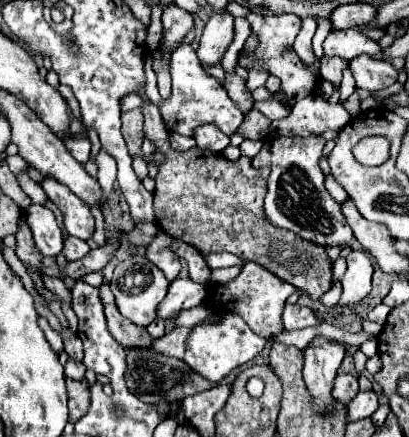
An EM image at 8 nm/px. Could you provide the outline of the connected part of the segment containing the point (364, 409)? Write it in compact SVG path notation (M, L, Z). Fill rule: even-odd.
M367 391L367 393L357 393L355 399L347 405L349 411L349 421L359 421L359 419L367 419L371 417L379 407L379 397L375 391Z

